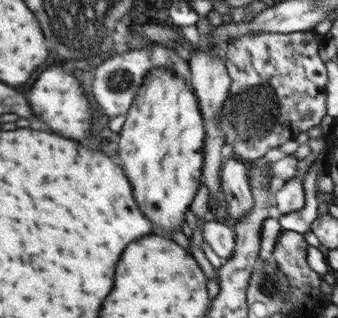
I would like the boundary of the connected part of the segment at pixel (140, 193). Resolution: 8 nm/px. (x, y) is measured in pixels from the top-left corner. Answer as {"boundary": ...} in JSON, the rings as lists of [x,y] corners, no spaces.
{"boundary":[[[168,68],[148,70],[117,133],[119,160],[125,178],[131,182],[135,204],[150,219],[154,233],[169,237],[183,224],[185,210],[195,197],[205,156],[205,126],[201,124],[198,99],[173,73]]]}

